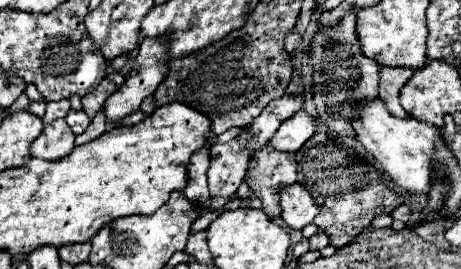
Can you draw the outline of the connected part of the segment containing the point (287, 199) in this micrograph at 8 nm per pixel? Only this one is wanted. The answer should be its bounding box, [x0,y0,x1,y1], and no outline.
[280,182,320,230]

